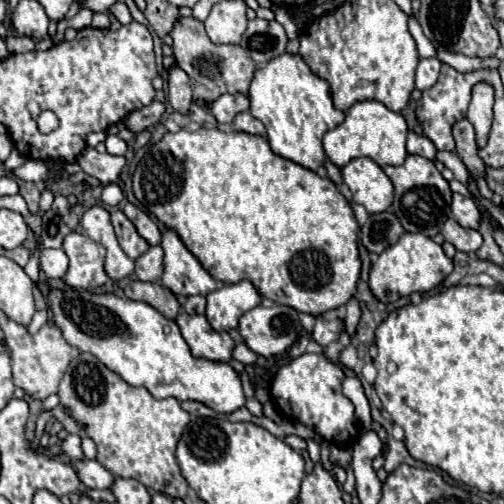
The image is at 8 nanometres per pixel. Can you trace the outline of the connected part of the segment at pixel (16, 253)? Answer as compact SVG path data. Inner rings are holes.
M19 246L19 248L11 250L11 252L1 252L1 254L9 256L11 260L15 260L19 266L25 266L29 262L29 258L31 258L31 250L27 250L25 246Z

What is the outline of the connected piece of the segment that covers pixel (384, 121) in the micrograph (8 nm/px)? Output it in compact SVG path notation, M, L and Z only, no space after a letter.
M367 100L367 102L353 104L345 114L343 124L339 124L335 130L331 130L323 136L325 154L339 168L343 168L349 160L359 158L359 156L371 158L381 168L387 166L387 164L389 166L399 166L407 158L405 142L407 142L407 122L405 122L405 118L397 112L391 112L389 108L385 108L377 100Z

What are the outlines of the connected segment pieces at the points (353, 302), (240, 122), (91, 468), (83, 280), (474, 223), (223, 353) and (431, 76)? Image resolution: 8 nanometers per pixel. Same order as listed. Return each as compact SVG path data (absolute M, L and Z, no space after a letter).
M351 298L347 304L345 304L345 318L343 318L343 322L345 322L345 330L347 330L347 334L349 336L353 336L355 334L355 328L357 328L357 322L359 322L359 318L361 318L361 306L359 306L359 300L357 298Z
M241 112L239 116L235 116L235 120L233 120L233 130L265 136L265 126L263 126L263 122L259 122L259 120L257 120L255 116L251 116L249 112Z
M59 454L59 458L61 458L63 462L67 462L67 464L71 464L71 466L77 470L81 482L83 482L87 488L91 488L91 490L93 490L93 488L97 488L97 490L109 490L111 484L115 482L115 476L113 476L107 468L103 468L103 464L99 464L97 460L69 462L69 458L65 458L63 454Z
M71 232L63 240L63 252L69 258L69 268L63 276L67 286L75 290L87 290L107 282L107 274L103 270L105 248L101 244L95 244L85 234Z
M453 194L451 210L453 210L455 220L459 220L459 224L463 224L463 228L479 230L481 212L479 212L477 204L473 202L473 198L467 198L467 196L461 196L461 194Z
M181 312L175 322L181 328L181 334L195 358L207 358L215 362L231 360L235 342L227 332L215 332L205 316L189 316L187 312Z
M421 58L419 66L417 66L417 80L415 86L419 90L427 90L437 82L439 76L439 60L437 58Z

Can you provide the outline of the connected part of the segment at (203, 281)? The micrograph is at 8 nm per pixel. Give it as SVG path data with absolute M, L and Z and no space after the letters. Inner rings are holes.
M167 230L163 234L163 242L161 248L165 252L163 258L163 276L161 276L161 286L171 290L175 296L207 296L209 292L217 290L217 282L207 274L207 270L203 270L203 266L199 264L199 260L185 248L185 244L181 242L181 238Z

